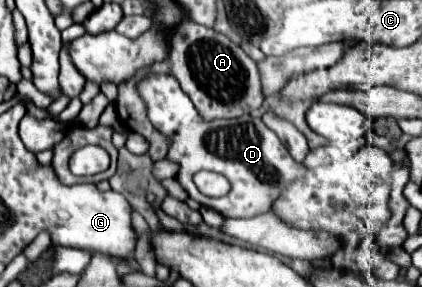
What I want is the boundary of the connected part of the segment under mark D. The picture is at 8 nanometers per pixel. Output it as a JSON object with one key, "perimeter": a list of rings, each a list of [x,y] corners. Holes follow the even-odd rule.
{"perimeter":[[[166,74],[148,76],[146,80],[142,80],[140,92],[146,98],[148,118],[152,126],[170,142],[166,160],[178,164],[176,180],[180,182],[180,186],[192,200],[220,212],[226,218],[250,218],[254,214],[268,212],[274,198],[294,178],[302,178],[302,174],[306,172],[302,164],[290,158],[278,136],[270,128],[266,128],[260,118],[244,114],[234,120],[204,120],[194,108],[192,100],[182,92],[176,78],[170,78]],[[200,170],[224,174],[232,184],[232,192],[224,198],[204,196],[192,180]]]}

